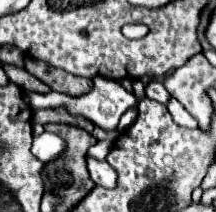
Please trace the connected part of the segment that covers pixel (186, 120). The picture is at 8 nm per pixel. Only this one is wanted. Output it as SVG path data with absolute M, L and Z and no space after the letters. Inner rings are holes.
M173 97L169 100L167 104L167 109L170 112L172 119L175 123L180 126L187 128L197 128L198 122L192 115L190 115L183 105Z

